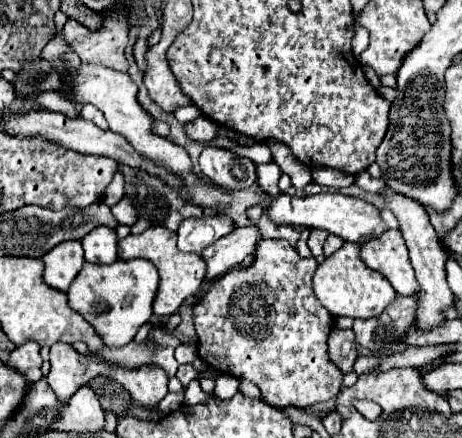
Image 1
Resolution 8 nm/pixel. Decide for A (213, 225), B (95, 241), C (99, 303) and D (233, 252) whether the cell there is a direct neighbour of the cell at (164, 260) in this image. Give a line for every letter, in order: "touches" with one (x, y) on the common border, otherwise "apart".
A: touches (182, 250)
B: touches (117, 249)
C: touches (156, 271)
D: touches (204, 268)

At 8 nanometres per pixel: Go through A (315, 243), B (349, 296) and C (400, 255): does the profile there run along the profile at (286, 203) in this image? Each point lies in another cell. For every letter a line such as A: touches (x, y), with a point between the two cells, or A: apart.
A: touches (321, 229)
B: touches (353, 241)
C: touches (375, 237)

